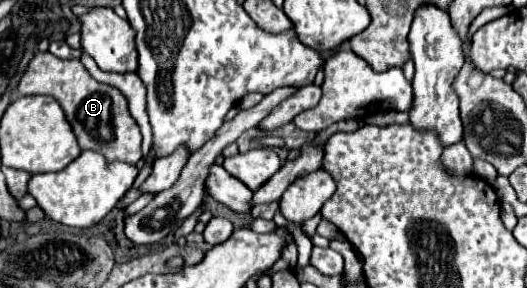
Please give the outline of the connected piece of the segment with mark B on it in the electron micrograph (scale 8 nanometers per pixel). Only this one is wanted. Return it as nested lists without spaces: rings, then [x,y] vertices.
[[[36,53],[34,61],[30,61],[20,85],[18,85],[20,95],[50,95],[56,101],[60,101],[60,107],[66,113],[66,119],[70,121],[80,147],[86,151],[98,151],[102,153],[108,161],[126,161],[136,165],[142,159],[142,135],[138,129],[138,123],[128,111],[128,101],[126,97],[104,83],[98,83],[86,67],[80,63],[80,59],[58,59],[52,53]]]

